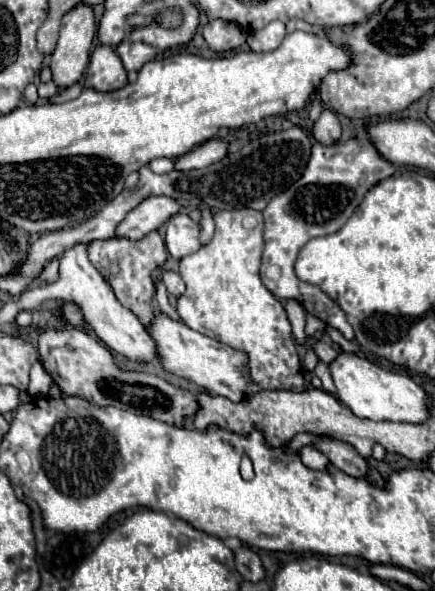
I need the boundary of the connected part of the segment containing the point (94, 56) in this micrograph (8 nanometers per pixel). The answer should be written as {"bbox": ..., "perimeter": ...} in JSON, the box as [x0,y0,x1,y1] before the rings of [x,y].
{"bbox":[85,45,127,91],"perimeter":[[[97,45],[91,53],[91,63],[85,73],[85,87],[95,91],[113,91],[127,85],[127,71],[117,55],[117,51],[109,45]]]}

